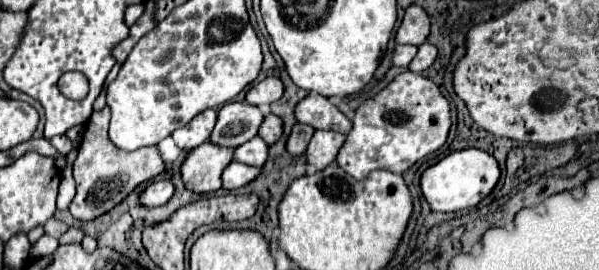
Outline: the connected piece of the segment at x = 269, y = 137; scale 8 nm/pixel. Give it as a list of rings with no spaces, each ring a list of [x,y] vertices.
[[[267,113],[261,127],[259,127],[259,137],[265,141],[265,143],[275,143],[283,133],[283,127],[281,127],[281,119],[273,113]]]

